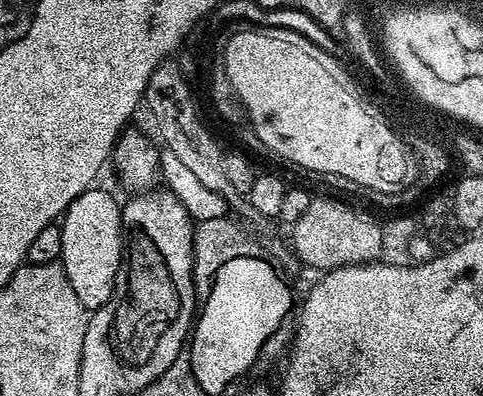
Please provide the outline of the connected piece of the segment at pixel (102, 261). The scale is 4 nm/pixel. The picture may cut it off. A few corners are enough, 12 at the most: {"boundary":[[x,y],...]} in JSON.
{"boundary":[[94,186],[60,221],[59,263],[86,310],[123,259],[121,209]]}

